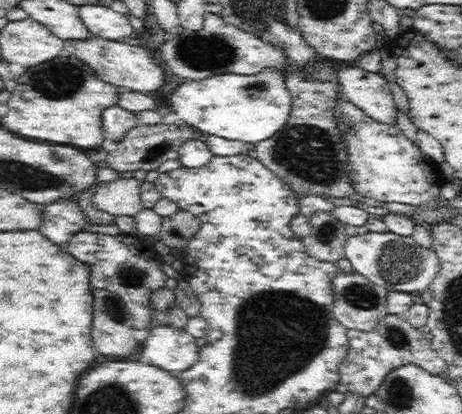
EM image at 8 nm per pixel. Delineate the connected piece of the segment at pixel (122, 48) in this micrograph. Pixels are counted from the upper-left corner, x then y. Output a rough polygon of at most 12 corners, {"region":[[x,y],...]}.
{"region":[[94,36],[73,55],[121,90],[154,93],[164,69],[144,47]]}

